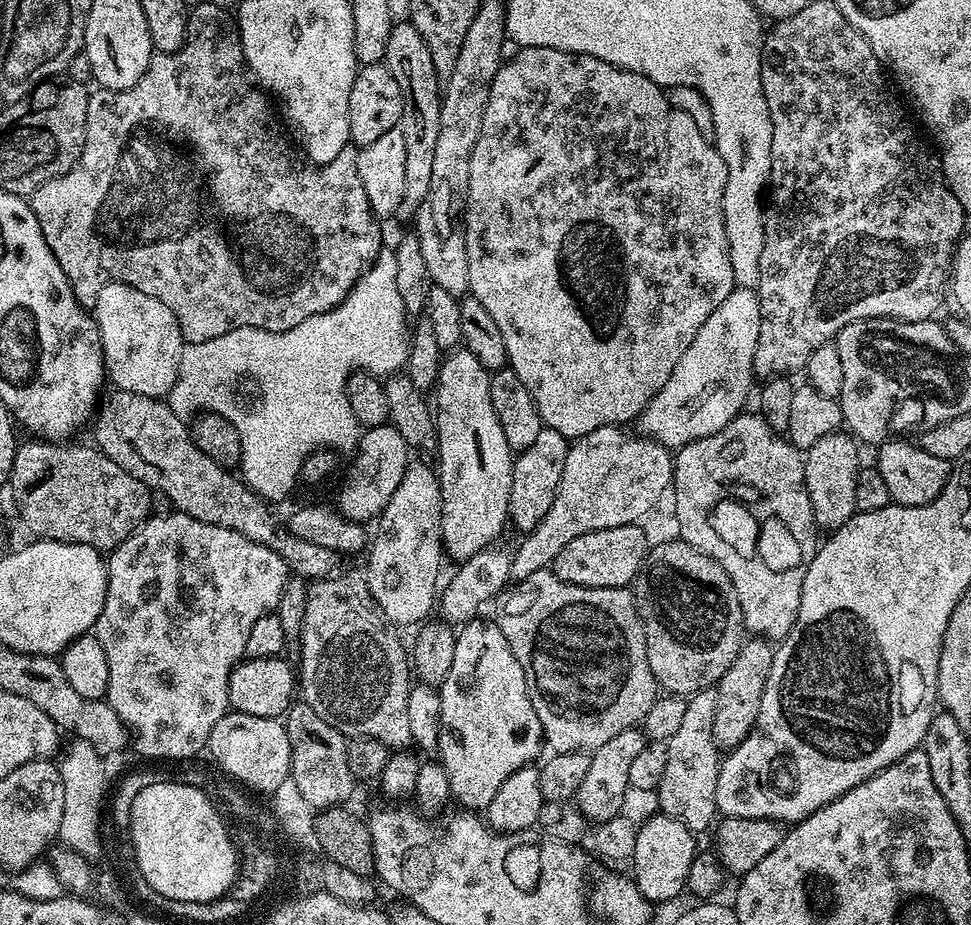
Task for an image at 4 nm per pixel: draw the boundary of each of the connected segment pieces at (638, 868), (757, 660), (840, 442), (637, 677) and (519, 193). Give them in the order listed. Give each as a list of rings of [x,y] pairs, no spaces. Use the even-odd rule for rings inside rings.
[[[655,815],[637,827],[630,872],[645,898],[653,905],[660,906],[687,889],[690,866],[698,854],[698,848],[697,837],[685,824],[678,822],[678,818]]]
[[[748,638],[741,644],[734,662],[730,662],[730,670],[722,674],[720,681],[714,685],[716,705],[714,706],[714,742],[721,750],[731,750],[742,743],[756,725],[758,710],[762,706],[762,694],[766,690],[766,678],[770,678],[770,666],[774,648],[769,641],[763,638]]]
[[[844,430],[826,434],[826,438],[818,438],[818,442],[814,442],[814,446],[806,449],[804,481],[806,490],[810,494],[810,506],[814,510],[817,529],[841,528],[851,516],[856,515],[854,486],[858,482],[858,474],[862,467],[859,450],[861,451],[857,441]]]
[[[543,568],[538,570],[534,574],[530,574],[530,578],[525,580],[517,580],[511,585],[499,597],[498,603],[500,603],[500,609],[497,610],[496,616],[494,615],[494,622],[502,630],[502,634],[506,637],[506,642],[510,642],[510,650],[514,650],[514,658],[518,658],[518,666],[522,666],[522,670],[526,674],[526,686],[528,687],[528,693],[530,694],[530,702],[534,706],[534,714],[538,714],[538,722],[542,722],[542,730],[544,731],[544,742],[547,747],[551,749],[553,753],[557,752],[586,752],[591,753],[593,749],[605,745],[606,742],[610,741],[610,738],[617,737],[622,731],[627,728],[635,728],[643,721],[644,715],[652,709],[654,702],[658,699],[658,685],[654,674],[650,670],[650,662],[646,658],[646,638],[644,637],[644,624],[640,621],[640,616],[636,613],[636,597],[631,587],[627,588],[591,588],[590,586],[574,586],[570,582],[566,582],[562,578],[558,578],[555,572]]]
[[[520,48],[517,53],[517,56],[509,55],[501,63],[498,74],[494,74],[494,82],[490,86],[490,98],[486,102],[486,114],[482,118],[482,130],[478,134],[478,142],[474,142],[474,150],[470,154],[470,178],[468,179],[468,189],[464,195],[466,258],[470,270],[468,292],[478,298],[482,302],[482,306],[486,306],[490,318],[494,318],[494,326],[498,326],[498,331],[506,342],[507,367],[512,368],[514,374],[518,374],[518,378],[522,378],[522,386],[526,386],[526,390],[530,390],[530,398],[534,398],[534,406],[540,415],[541,425],[550,430],[558,430],[558,434],[562,434],[571,442],[599,428],[624,426],[627,425],[627,420],[635,421],[642,409],[660,393],[662,386],[666,386],[666,380],[670,378],[674,366],[678,366],[678,358],[682,358],[682,354],[686,354],[686,346],[690,346],[690,342],[694,342],[698,330],[702,330],[702,322],[706,322],[706,318],[710,318],[710,314],[714,314],[714,310],[718,310],[718,306],[722,306],[723,300],[730,298],[730,294],[735,290],[734,269],[730,266],[730,246],[726,238],[726,222],[722,210],[724,189],[728,187],[728,171],[726,162],[722,162],[715,143],[702,138],[702,133],[698,131],[698,126],[694,126],[694,121],[687,114],[682,114],[682,110],[675,108],[669,93],[660,85],[650,82],[650,78],[637,72],[622,70],[618,66],[610,66],[610,62],[602,62],[602,58],[594,58],[590,54],[578,54],[553,48]]]

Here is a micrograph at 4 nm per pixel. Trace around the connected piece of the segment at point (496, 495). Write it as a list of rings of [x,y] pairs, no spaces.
[[[460,346],[455,350],[449,351],[447,355],[440,361],[440,373],[434,385],[434,393],[436,392],[436,404],[434,400],[434,415],[436,417],[436,442],[437,455],[440,456],[440,464],[438,463],[438,475],[440,478],[440,493],[442,494],[442,518],[440,519],[440,529],[442,530],[442,542],[444,543],[444,551],[449,557],[452,556],[456,562],[463,562],[471,558],[474,554],[478,554],[484,548],[493,547],[497,543],[496,540],[503,530],[504,524],[509,523],[508,503],[510,502],[510,482],[512,481],[512,462],[514,453],[512,447],[506,442],[506,434],[502,434],[502,422],[498,422],[498,414],[494,414],[494,406],[490,398],[490,382],[492,377],[487,368],[482,366],[482,362],[478,362],[478,358],[468,352],[468,349]]]

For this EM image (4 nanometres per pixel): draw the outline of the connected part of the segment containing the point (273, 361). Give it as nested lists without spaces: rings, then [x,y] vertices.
[[[384,250],[381,251],[380,257],[362,273],[360,280],[352,287],[346,299],[338,306],[334,306],[334,310],[306,318],[306,322],[298,322],[298,326],[294,326],[285,332],[267,332],[261,328],[235,328],[226,334],[221,334],[218,338],[210,338],[210,342],[185,343],[180,350],[180,365],[178,366],[176,381],[168,392],[166,402],[174,410],[174,414],[178,414],[178,418],[185,422],[191,421],[197,415],[198,410],[214,412],[216,415],[221,416],[223,420],[227,420],[234,430],[238,430],[238,438],[242,442],[242,454],[240,455],[238,472],[244,483],[253,492],[257,492],[265,502],[284,500],[291,494],[296,480],[298,484],[298,481],[301,479],[300,471],[310,454],[321,450],[355,449],[359,445],[362,429],[360,423],[354,418],[354,410],[350,410],[350,398],[346,398],[346,382],[352,377],[353,372],[372,366],[368,364],[407,365],[410,324],[407,324],[404,319],[406,319],[406,313],[404,303],[402,302],[402,294],[398,292],[398,262],[396,261],[396,253],[392,250]]]

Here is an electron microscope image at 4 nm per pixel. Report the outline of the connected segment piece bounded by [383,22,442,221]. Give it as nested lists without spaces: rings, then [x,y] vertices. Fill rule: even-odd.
[[[393,23],[392,33],[386,42],[383,63],[387,64],[390,74],[394,74],[394,82],[398,82],[404,95],[404,116],[398,126],[404,131],[406,138],[406,190],[402,190],[402,202],[398,206],[395,219],[411,221],[418,206],[422,206],[422,198],[426,198],[426,190],[430,190],[434,145],[438,143],[440,125],[442,81],[436,76],[434,62],[430,62],[430,50],[426,50],[422,34],[414,30],[412,23],[403,23]]]

